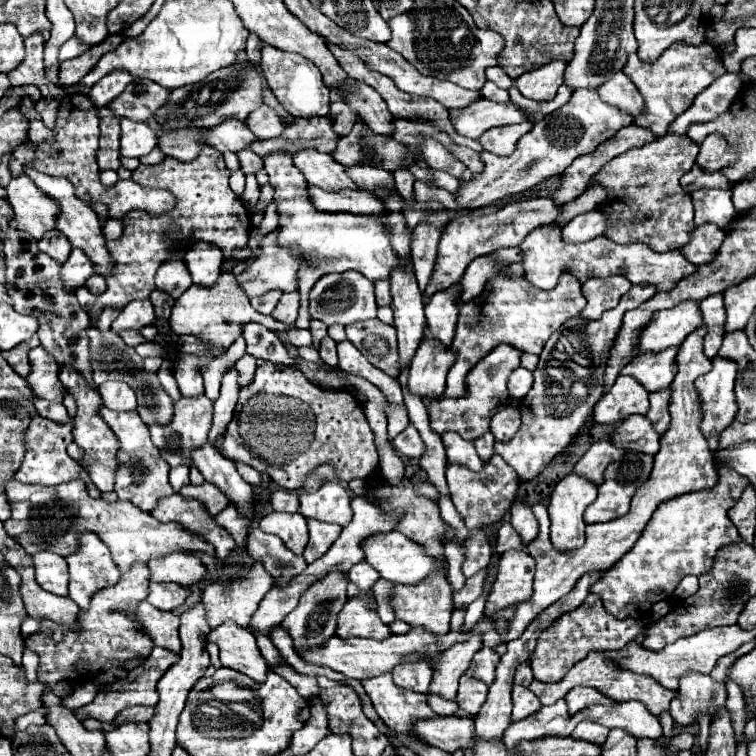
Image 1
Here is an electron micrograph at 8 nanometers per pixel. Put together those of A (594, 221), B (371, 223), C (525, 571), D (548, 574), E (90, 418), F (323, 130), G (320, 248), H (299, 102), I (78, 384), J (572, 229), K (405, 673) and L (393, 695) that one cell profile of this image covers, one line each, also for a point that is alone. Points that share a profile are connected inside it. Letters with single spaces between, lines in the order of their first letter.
A J
B G
C
D
E I
F
H
K
L

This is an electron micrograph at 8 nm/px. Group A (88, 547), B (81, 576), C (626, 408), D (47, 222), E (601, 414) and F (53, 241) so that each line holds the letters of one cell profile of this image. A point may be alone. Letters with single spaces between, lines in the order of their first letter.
A B
C E
D
F

